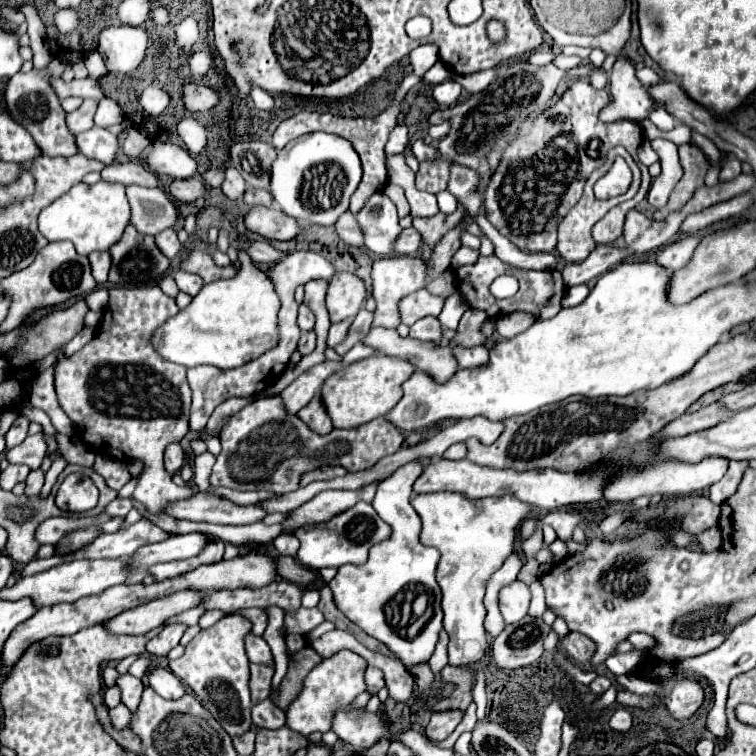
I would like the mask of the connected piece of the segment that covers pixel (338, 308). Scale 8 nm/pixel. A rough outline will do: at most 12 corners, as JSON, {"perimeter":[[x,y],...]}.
{"perimeter":[[353,273],[329,281],[331,321],[353,319],[367,297],[365,283]]}

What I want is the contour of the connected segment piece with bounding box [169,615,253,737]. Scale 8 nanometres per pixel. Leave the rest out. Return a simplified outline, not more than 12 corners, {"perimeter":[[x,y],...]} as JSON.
{"perimeter":[[227,615],[169,661],[231,735],[251,729],[251,623]]}

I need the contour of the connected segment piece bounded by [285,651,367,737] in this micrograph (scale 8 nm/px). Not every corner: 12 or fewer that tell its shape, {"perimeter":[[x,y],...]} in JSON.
{"perimeter":[[323,659],[285,711],[301,735],[329,731],[331,715],[367,689],[367,661]]}

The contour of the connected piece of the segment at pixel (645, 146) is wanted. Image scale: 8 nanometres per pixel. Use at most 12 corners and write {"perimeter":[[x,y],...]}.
{"perimeter":[[648,140],[639,147],[638,158],[647,167],[659,160]]}

